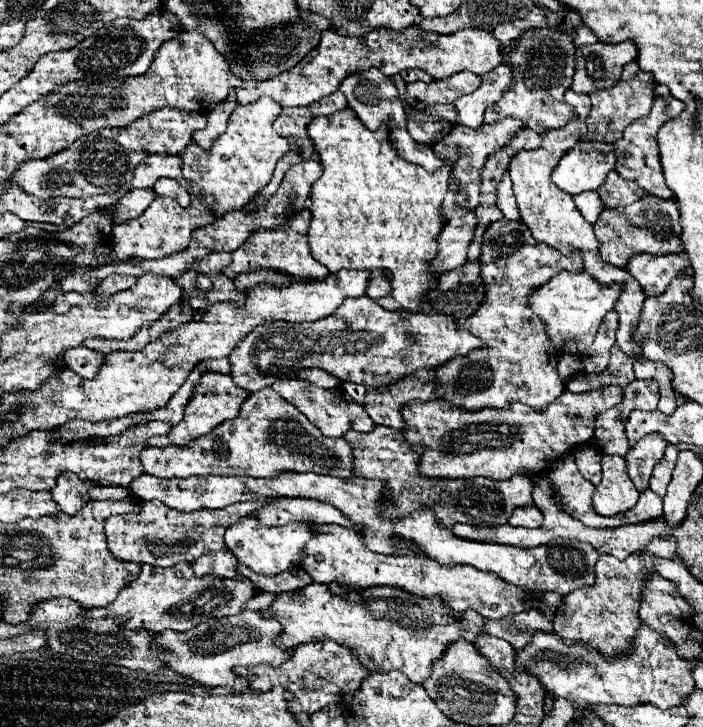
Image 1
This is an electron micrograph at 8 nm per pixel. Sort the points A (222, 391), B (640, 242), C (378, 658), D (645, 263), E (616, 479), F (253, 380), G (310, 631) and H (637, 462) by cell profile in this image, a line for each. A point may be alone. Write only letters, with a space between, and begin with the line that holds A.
A
B
C G
D
E
F
H

